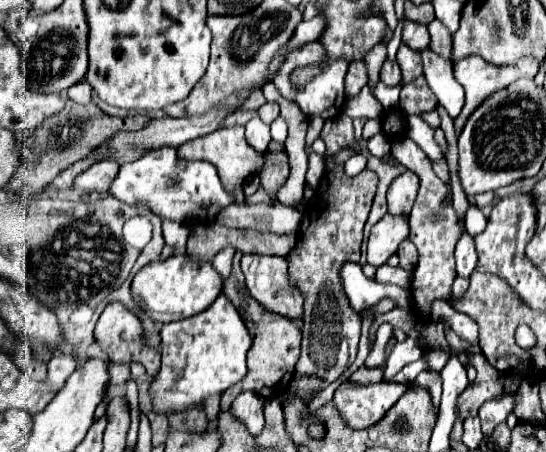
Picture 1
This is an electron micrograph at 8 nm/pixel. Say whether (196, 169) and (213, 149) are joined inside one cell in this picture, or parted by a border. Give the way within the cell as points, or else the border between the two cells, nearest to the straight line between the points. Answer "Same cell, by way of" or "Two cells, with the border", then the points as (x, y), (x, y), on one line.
Two cells, with the border (178, 147), (179, 156), (182, 159), (207, 160), (207, 162), (214, 164), (217, 167), (224, 187), (234, 193), (235, 203)

